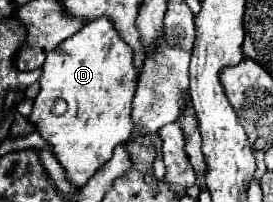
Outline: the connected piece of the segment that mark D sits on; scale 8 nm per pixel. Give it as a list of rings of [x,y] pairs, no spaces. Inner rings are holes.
[[[106,16],[86,22],[82,30],[66,38],[66,42],[58,44],[58,48],[46,56],[42,64],[40,92],[34,98],[32,114],[28,118],[30,122],[36,124],[40,136],[52,144],[54,156],[66,168],[66,176],[72,184],[84,186],[86,180],[112,158],[114,148],[130,140],[130,130],[132,130],[130,114],[132,114],[132,100],[136,86],[138,86],[138,70],[134,66],[134,50],[130,50],[130,46],[120,38],[118,30],[114,28],[114,22]],[[58,100],[66,102],[64,112],[54,112]]]

